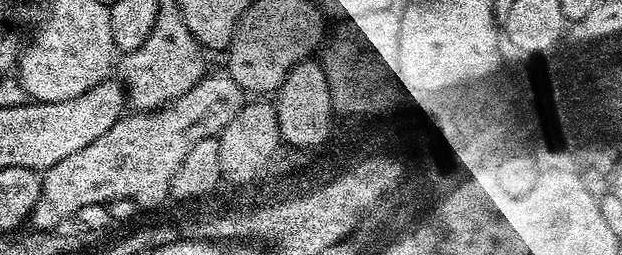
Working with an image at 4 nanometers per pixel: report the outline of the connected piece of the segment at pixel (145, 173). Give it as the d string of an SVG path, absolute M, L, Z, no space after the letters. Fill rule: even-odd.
M207 73L205 78L188 88L182 96L158 110L127 113L116 124L112 124L112 128L108 128L104 136L92 140L88 148L80 148L80 152L60 160L60 164L52 164L52 168L41 175L42 191L36 200L34 211L30 213L29 225L35 230L53 230L60 224L60 220L64 220L64 216L77 212L79 208L121 198L132 200L140 208L158 206L162 201L167 201L170 198L172 176L176 176L176 168L184 164L184 156L188 156L188 152L192 152L192 148L200 144L200 140L221 134L228 120L232 120L232 116L236 116L236 112L240 112L240 108L248 101L240 84L236 84L229 73L221 73Z

